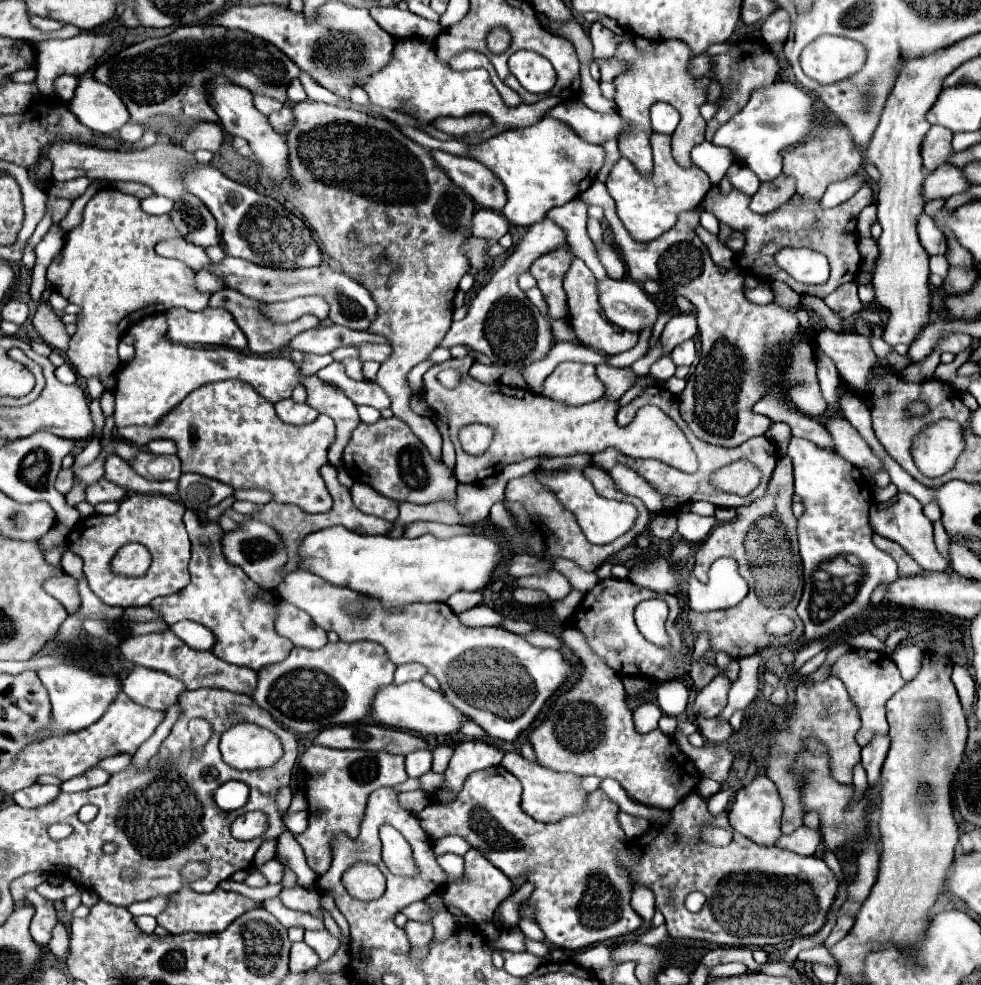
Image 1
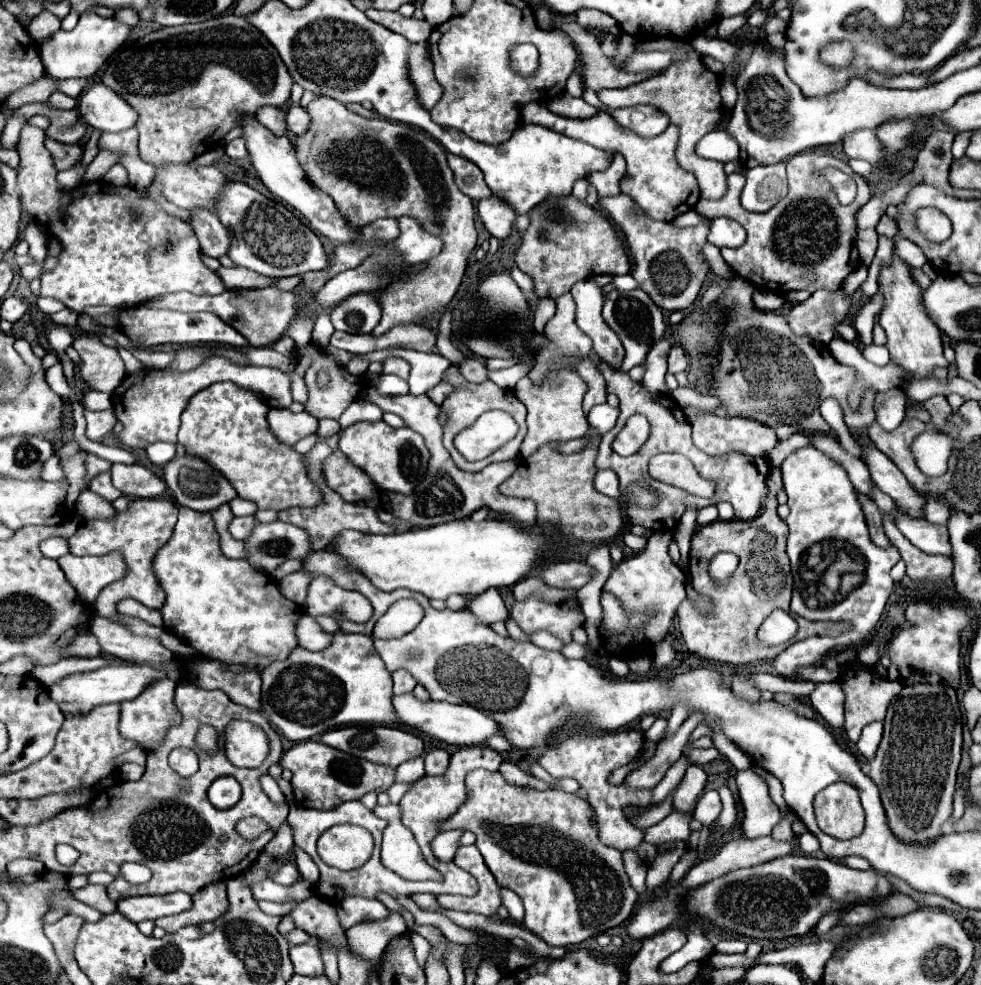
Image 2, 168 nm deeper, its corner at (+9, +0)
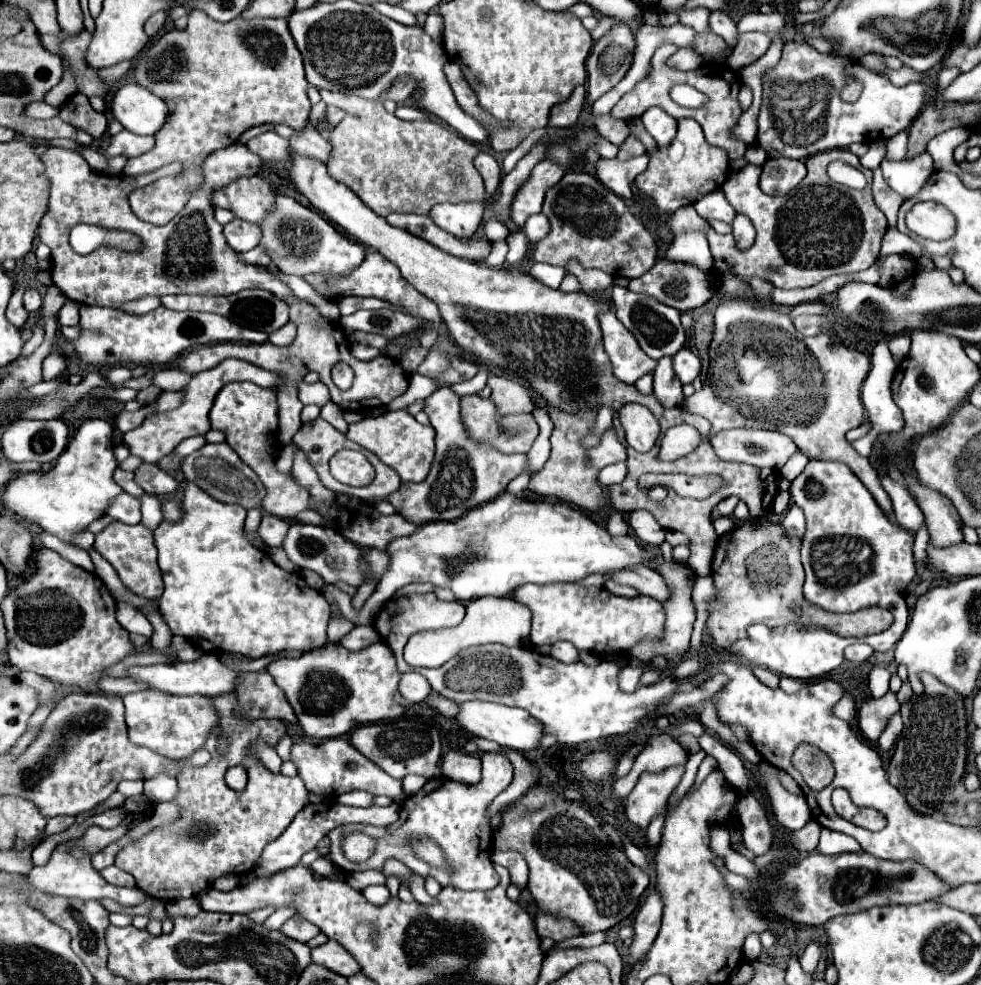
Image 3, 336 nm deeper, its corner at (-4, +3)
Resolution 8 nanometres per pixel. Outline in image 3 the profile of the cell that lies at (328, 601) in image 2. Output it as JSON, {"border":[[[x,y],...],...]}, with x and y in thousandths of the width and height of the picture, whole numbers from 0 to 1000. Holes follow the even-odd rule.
{"border":[[[297,531],[288,553],[293,565],[307,578],[317,578],[329,586],[331,592],[352,592],[358,596],[366,596],[368,590],[368,580],[364,578],[364,565],[368,565],[368,557],[354,549],[348,541],[335,535],[325,535],[325,533],[309,533],[309,531]]]}

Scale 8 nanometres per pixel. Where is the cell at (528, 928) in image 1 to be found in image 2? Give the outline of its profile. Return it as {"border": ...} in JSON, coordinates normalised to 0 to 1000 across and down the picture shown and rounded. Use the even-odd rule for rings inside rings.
{"border":[[[510,902],[510,912],[512,912],[512,920],[516,920],[516,924],[520,926],[520,932],[524,932],[526,936],[530,936],[532,930],[534,930],[530,912],[522,904],[518,904],[518,902]]]}

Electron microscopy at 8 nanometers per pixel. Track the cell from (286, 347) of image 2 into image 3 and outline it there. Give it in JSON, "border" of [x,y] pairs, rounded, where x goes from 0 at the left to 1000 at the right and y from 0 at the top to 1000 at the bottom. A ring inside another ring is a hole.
{"border":[[[295,326],[295,328],[288,330],[284,336],[276,338],[276,340],[274,340],[274,346],[280,348],[280,350],[297,350],[299,344],[301,344],[301,340],[303,340],[303,330],[301,330],[299,326]]]}

